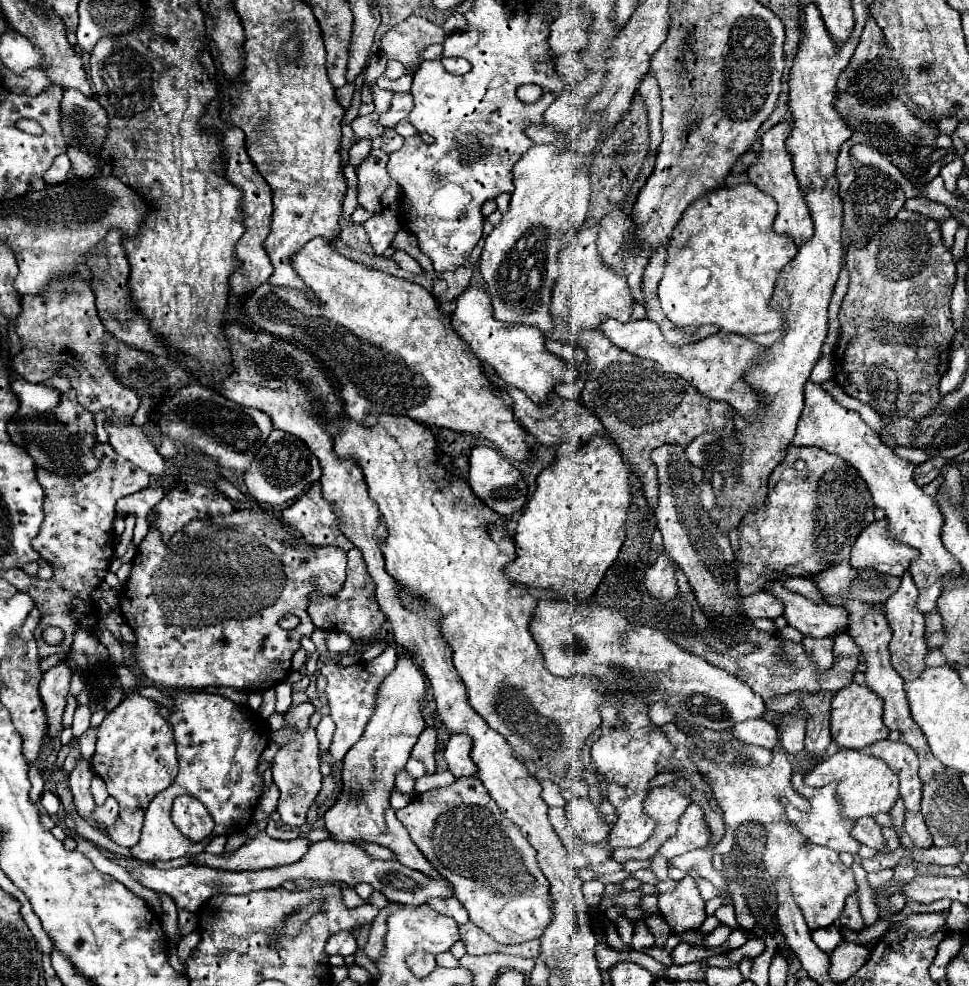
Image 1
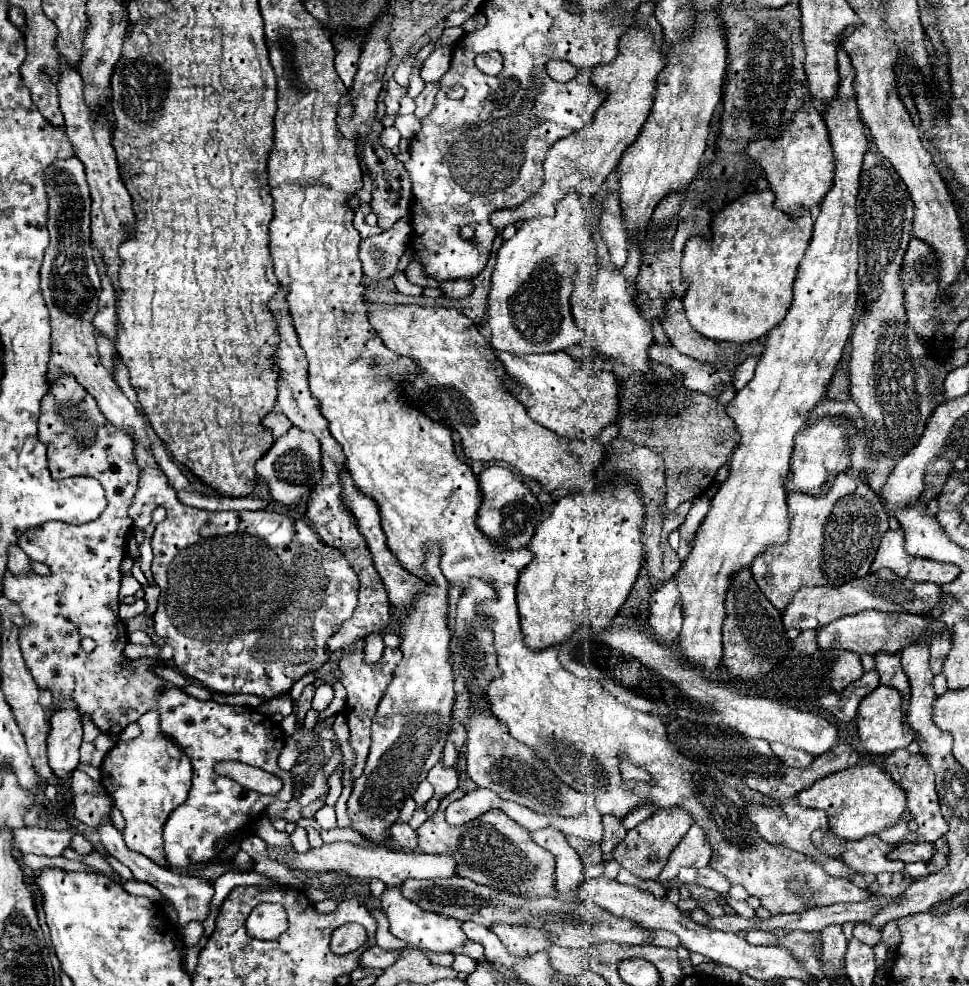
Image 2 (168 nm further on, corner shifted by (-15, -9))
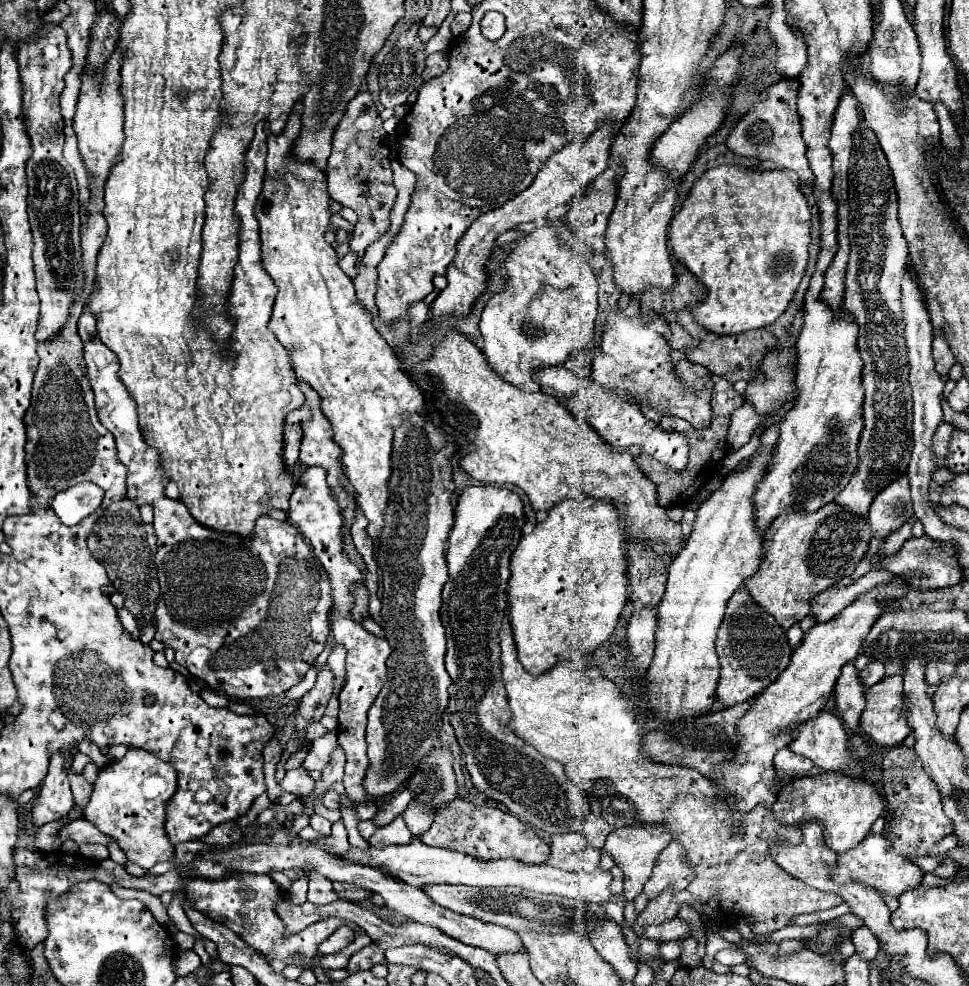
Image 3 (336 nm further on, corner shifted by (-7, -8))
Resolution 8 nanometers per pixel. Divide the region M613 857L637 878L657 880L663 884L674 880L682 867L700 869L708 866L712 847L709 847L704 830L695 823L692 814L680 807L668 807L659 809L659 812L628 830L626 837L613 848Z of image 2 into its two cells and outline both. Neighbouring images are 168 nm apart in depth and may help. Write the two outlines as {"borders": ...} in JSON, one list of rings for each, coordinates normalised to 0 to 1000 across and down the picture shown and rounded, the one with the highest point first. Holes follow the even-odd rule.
{"borders":[[[[689,818],[680,820],[674,828],[666,831],[662,836],[648,842],[646,849],[640,856],[633,860],[633,872],[640,878],[663,892],[678,892],[685,877],[688,876],[692,864],[697,863],[708,844],[714,839],[717,833],[714,826],[702,818]]],[[[716,835],[697,863],[692,864],[678,894],[684,897],[696,892],[704,879],[727,880],[732,877],[733,870],[735,859],[729,854],[729,847],[722,836]]]]}

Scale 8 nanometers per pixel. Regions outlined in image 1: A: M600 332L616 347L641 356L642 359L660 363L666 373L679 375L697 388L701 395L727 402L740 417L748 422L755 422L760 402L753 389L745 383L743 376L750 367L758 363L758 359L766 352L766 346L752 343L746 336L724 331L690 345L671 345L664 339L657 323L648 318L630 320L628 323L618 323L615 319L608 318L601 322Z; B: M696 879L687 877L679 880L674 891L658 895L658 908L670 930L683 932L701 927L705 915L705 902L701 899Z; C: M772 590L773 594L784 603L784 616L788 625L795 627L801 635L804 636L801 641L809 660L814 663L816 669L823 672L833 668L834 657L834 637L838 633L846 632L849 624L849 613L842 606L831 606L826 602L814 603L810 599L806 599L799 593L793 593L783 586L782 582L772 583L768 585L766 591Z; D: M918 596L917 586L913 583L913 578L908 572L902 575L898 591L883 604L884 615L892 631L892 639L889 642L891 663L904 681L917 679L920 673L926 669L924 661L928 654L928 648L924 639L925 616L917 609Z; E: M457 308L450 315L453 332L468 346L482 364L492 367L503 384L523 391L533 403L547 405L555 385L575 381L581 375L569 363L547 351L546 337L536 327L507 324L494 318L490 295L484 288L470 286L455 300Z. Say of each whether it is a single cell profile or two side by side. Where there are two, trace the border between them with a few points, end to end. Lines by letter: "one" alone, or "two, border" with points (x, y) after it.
A: one
B: one
C: two, border (804, 636), (819, 638), (833, 638)
D: one
E: one

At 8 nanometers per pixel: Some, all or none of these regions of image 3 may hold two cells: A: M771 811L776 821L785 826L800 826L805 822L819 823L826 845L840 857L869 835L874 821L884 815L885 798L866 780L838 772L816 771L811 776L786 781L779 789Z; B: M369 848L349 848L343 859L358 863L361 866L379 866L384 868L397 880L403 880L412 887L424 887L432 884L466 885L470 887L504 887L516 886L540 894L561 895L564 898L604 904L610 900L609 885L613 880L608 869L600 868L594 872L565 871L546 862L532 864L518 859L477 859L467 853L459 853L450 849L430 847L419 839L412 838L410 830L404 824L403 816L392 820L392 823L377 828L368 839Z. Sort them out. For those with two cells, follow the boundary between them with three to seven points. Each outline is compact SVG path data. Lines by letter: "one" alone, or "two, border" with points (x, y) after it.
A: one
B: two, border (413, 839), (407, 843), (390, 844), (382, 847), (370, 846)

